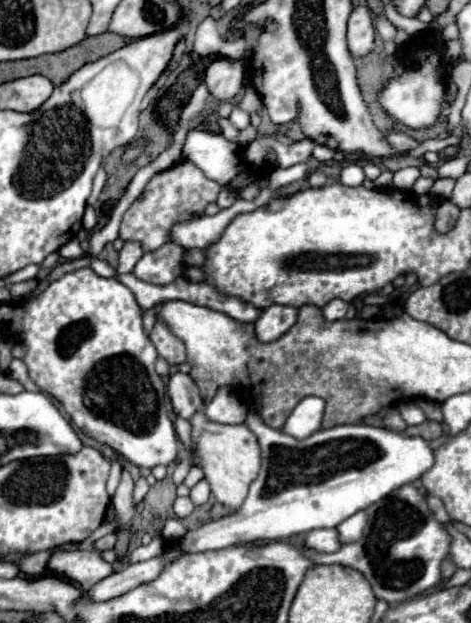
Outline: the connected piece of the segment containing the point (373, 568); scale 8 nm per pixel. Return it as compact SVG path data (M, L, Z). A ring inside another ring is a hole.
M405 484L381 502L369 506L367 516L369 522L357 542L343 544L341 550L333 554L307 550L309 558L313 558L315 564L341 564L359 570L369 580L375 596L387 604L405 602L437 588L443 580L441 566L451 558L451 534L429 510L427 498L413 484Z

